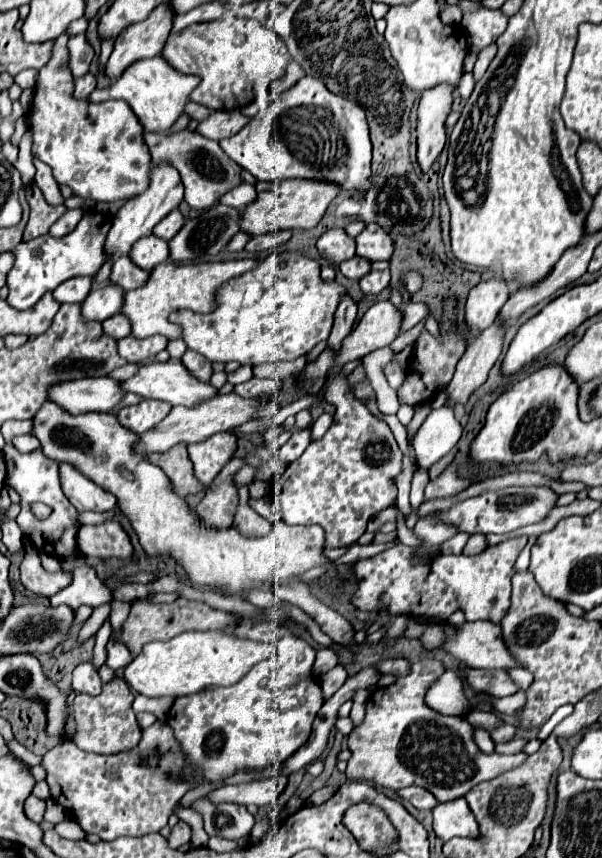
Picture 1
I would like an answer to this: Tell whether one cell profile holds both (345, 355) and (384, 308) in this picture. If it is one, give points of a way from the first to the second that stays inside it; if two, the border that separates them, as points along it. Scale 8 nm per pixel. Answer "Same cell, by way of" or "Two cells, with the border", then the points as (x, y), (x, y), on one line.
Same cell, by way of (383, 323)

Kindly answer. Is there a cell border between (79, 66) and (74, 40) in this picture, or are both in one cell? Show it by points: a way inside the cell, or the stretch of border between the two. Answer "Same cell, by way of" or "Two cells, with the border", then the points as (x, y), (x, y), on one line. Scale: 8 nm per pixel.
Same cell, by way of (77, 54)

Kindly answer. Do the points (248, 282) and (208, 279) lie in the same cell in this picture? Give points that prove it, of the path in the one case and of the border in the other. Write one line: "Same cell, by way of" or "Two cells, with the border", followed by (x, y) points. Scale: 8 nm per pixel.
Two cells, with the border (182, 309), (188, 309), (200, 314), (210, 313), (216, 305), (215, 291), (225, 281), (240, 277), (243, 273), (250, 271), (258, 263), (258, 259)

